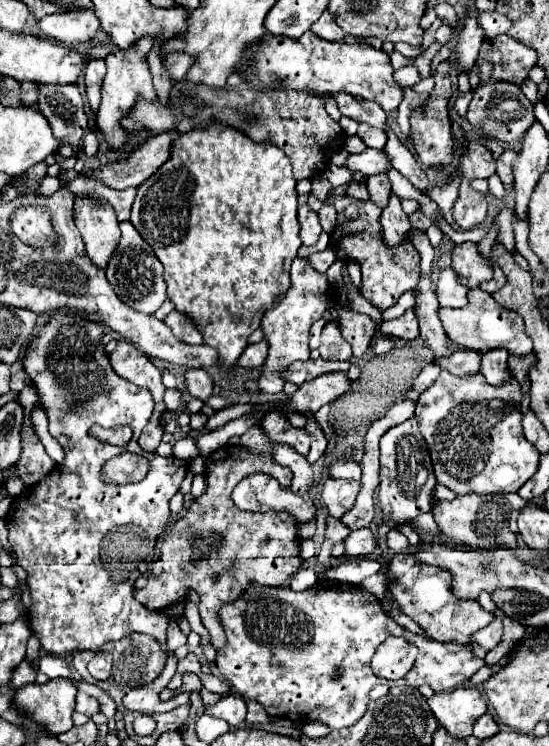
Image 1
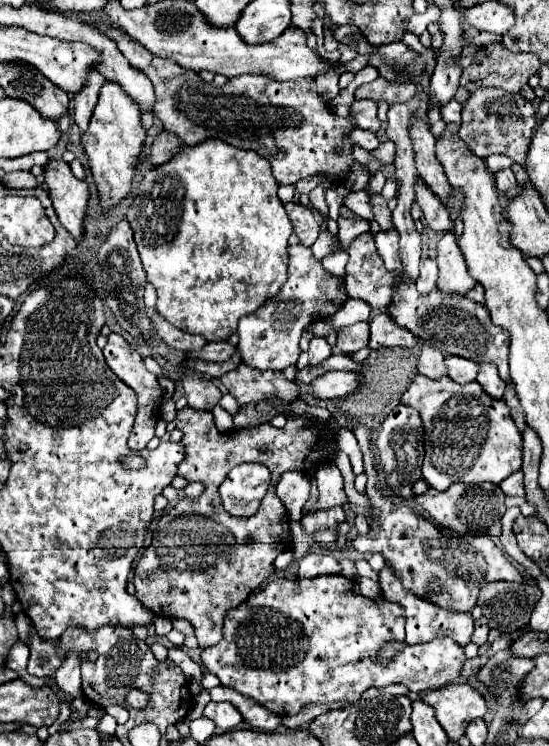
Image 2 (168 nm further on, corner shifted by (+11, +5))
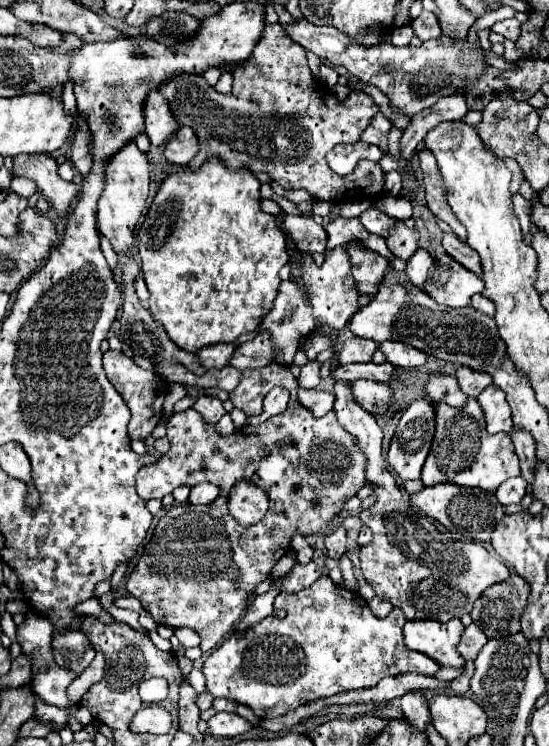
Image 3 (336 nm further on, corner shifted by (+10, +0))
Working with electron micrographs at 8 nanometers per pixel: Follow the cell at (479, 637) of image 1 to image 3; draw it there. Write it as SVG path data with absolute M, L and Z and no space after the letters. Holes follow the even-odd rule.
M472 622L466 630L464 630L464 634L462 634L462 640L460 640L460 644L458 644L458 650L460 650L460 654L464 656L464 660L474 660L476 656L478 656L478 652L480 652L480 648L486 644L486 636L480 632L480 628Z

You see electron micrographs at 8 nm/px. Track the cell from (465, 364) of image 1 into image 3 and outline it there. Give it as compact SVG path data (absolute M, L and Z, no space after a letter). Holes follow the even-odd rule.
M460 366L460 368L456 370L456 380L458 380L460 388L462 388L468 396L474 396L474 398L476 398L488 384L492 384L490 376L482 374L482 372L474 372L474 370L466 368L466 366Z

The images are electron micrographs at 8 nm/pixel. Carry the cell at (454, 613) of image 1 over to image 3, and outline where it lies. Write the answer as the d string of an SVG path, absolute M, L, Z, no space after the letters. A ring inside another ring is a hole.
M408 620L404 624L404 642L410 650L426 652L442 666L462 666L458 656L458 640L462 638L464 624L450 620L446 624L438 620Z

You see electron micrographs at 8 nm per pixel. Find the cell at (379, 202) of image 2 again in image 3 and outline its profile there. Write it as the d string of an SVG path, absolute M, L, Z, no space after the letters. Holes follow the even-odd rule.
M404 222L394 224L394 228L390 228L390 236L386 238L390 252L402 260L408 260L418 250L418 242L420 234L416 230L406 228Z

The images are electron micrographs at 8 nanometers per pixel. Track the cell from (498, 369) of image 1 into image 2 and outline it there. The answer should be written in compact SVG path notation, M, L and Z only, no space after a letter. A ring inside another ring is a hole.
M487 363L481 365L481 371L479 371L479 375L477 375L477 383L483 387L483 391L485 391L491 399L495 399L495 401L501 401L501 399L503 399L503 391L505 391L507 385L499 379L497 367L493 367L491 363L489 363L489 365L487 365Z

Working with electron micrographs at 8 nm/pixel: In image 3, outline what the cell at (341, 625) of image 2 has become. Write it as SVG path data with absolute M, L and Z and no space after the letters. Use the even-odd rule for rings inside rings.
M330 576L318 578L312 586L296 594L280 592L276 596L274 610L284 610L286 616L276 618L272 614L246 632L232 632L206 658L202 668L206 676L206 690L214 698L222 696L234 702L240 702L244 706L250 706L254 714L260 718L278 718L278 716L284 716L286 712L292 712L300 704L314 702L318 698L328 698L346 690L372 688L386 676L400 676L410 672L434 676L442 668L436 660L430 660L430 656L406 648L402 640L402 626L406 618L402 616L400 608L394 608L386 618L376 618L370 612L366 600L358 592L336 586Z

